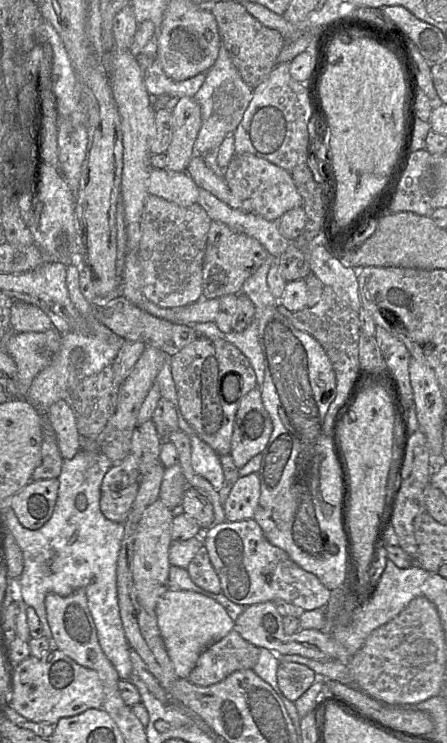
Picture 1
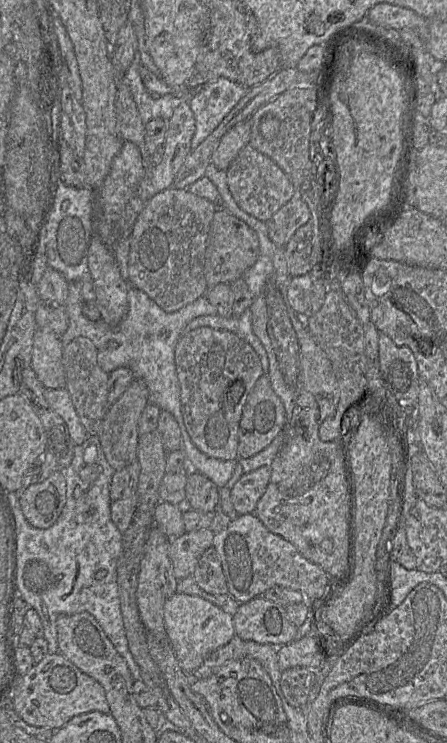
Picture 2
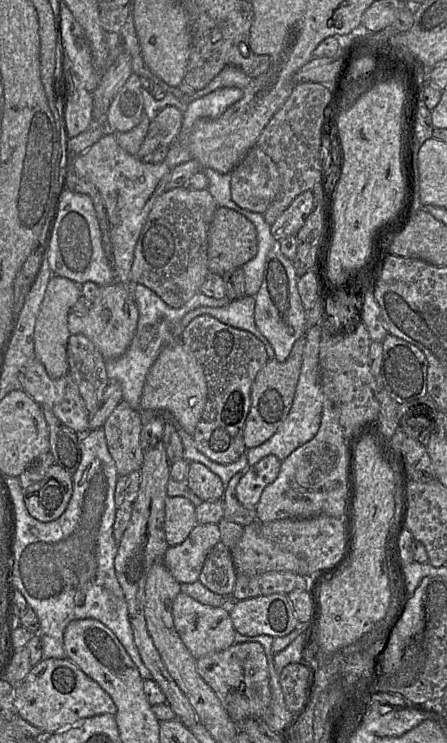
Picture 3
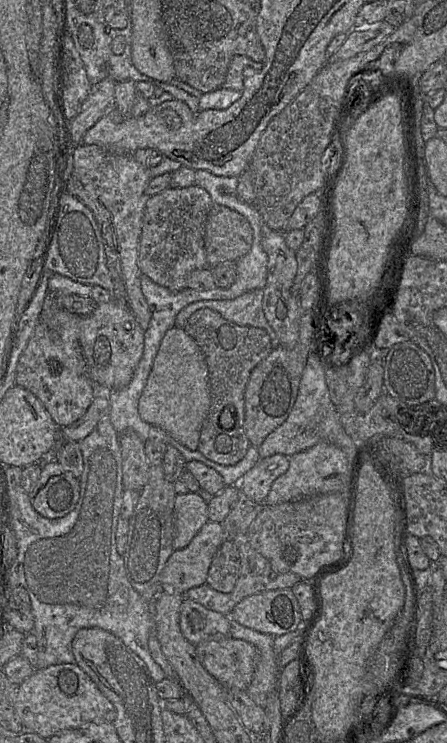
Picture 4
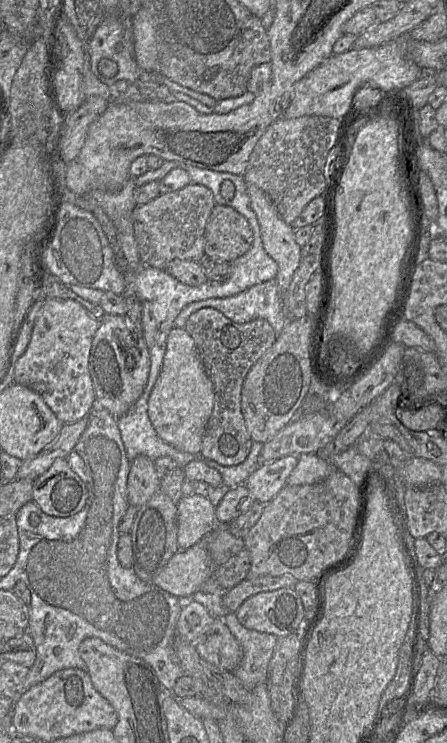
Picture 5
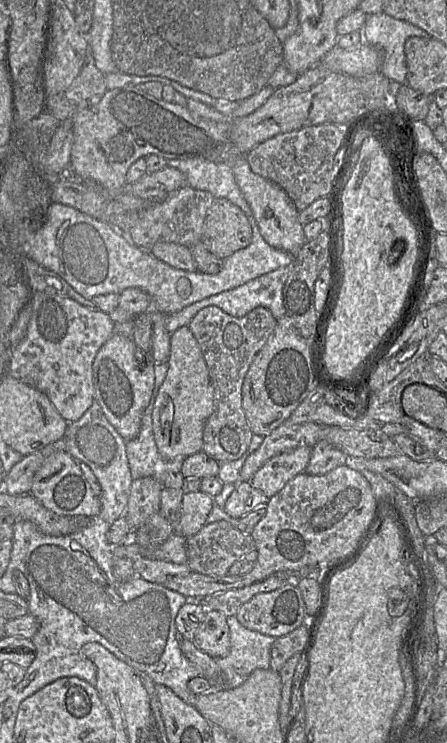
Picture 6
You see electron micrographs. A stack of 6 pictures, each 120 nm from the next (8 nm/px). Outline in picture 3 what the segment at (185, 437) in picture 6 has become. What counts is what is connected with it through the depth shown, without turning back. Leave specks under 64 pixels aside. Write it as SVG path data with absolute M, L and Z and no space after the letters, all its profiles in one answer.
M181 340L163 348L146 376L140 400L141 409L169 411L182 428L193 436L206 401L207 384L205 375L195 356Z

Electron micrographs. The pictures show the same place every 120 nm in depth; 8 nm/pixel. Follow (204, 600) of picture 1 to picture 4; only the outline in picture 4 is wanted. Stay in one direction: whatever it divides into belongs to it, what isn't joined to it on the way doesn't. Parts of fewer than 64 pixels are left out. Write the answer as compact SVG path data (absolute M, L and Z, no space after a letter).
M184 598L180 607L179 624L183 636L196 646L212 635L229 635L230 616Z

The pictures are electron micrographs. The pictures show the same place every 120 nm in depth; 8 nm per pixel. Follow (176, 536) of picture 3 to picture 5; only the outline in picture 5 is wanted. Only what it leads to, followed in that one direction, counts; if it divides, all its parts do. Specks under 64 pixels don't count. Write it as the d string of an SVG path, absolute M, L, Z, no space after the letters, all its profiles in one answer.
M182 496L177 503L178 546L186 550L214 529L215 507L208 497Z

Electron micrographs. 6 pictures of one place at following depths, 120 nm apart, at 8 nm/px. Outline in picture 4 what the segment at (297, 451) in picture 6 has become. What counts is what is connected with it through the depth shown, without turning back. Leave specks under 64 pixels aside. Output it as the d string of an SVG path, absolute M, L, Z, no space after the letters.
M275 454L260 459L238 483L239 491L242 491L249 499L264 504L273 482L286 473L289 468L289 457Z

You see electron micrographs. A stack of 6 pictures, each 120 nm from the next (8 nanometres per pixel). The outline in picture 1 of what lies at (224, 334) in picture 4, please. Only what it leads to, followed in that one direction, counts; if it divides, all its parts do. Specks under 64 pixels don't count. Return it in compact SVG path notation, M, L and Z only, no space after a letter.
M198 337L170 359L181 413L196 434L218 455L230 454L234 419L241 400L257 387L248 358L222 339Z

